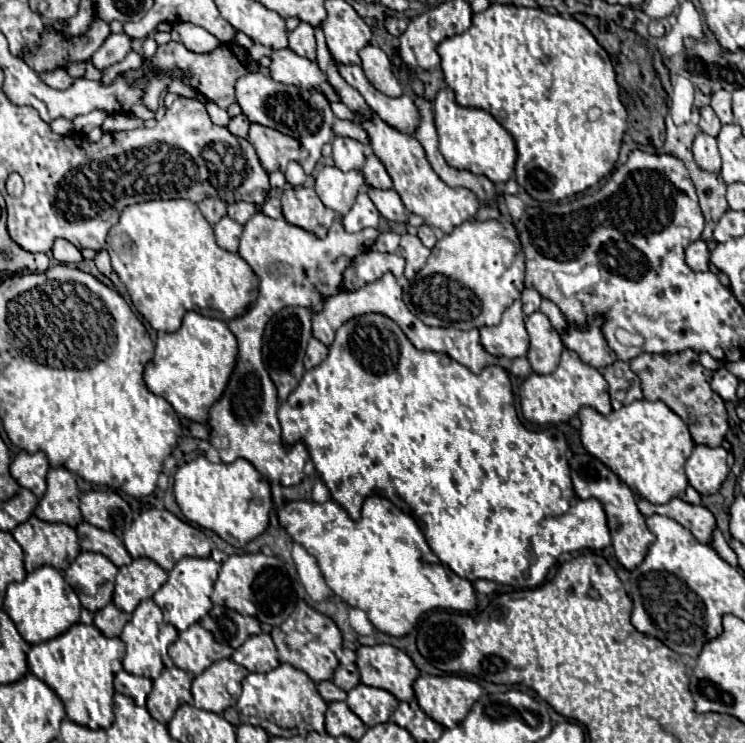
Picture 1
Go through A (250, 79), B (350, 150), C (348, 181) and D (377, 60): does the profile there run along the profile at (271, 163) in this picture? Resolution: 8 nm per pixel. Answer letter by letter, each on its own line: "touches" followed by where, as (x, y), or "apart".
A: touches (285, 135)
B: apart
C: apart
D: apart

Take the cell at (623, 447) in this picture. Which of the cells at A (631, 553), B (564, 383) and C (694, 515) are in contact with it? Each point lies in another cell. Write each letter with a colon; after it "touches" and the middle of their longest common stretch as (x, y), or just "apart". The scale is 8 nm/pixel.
A: touches (613, 473)
B: touches (595, 410)
C: touches (657, 504)

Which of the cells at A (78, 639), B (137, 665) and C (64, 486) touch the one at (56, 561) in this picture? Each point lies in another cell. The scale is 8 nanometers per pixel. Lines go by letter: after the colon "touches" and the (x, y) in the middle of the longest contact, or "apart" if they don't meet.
A: apart
B: apart
C: touches (54, 522)

